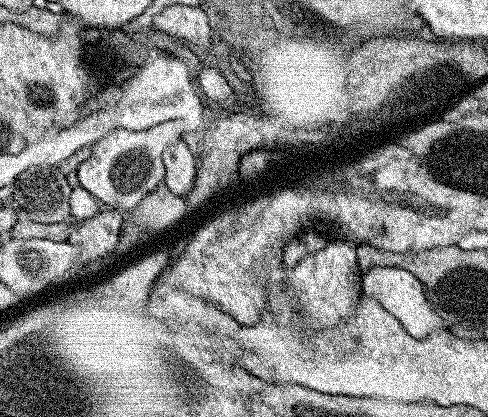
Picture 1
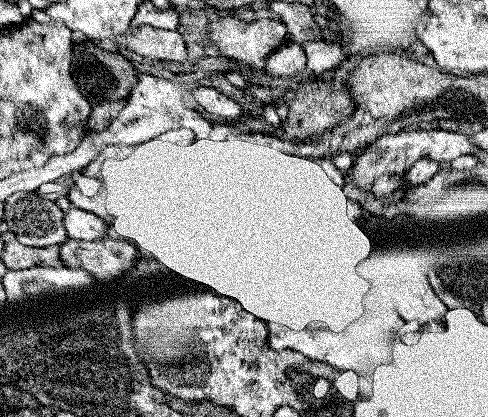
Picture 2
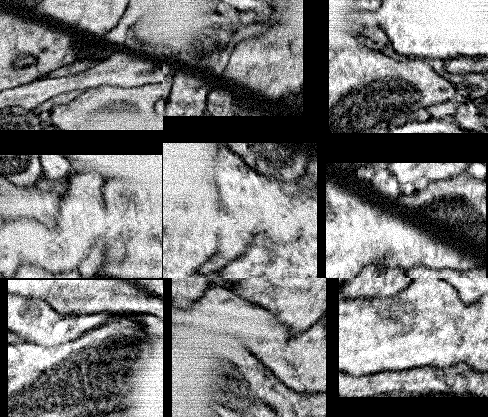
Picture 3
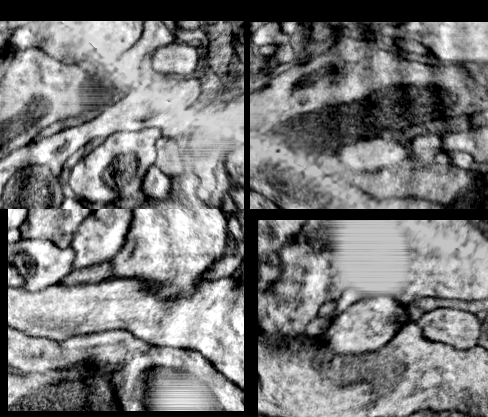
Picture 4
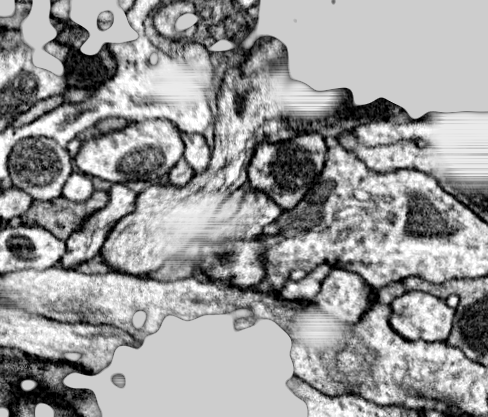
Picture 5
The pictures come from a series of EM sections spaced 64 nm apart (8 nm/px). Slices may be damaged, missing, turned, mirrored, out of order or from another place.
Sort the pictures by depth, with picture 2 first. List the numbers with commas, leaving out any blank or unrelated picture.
2, 1, 3, 4, 5

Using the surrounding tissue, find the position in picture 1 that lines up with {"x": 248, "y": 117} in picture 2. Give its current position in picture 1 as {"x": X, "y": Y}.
{"x": 242, "y": 105}

